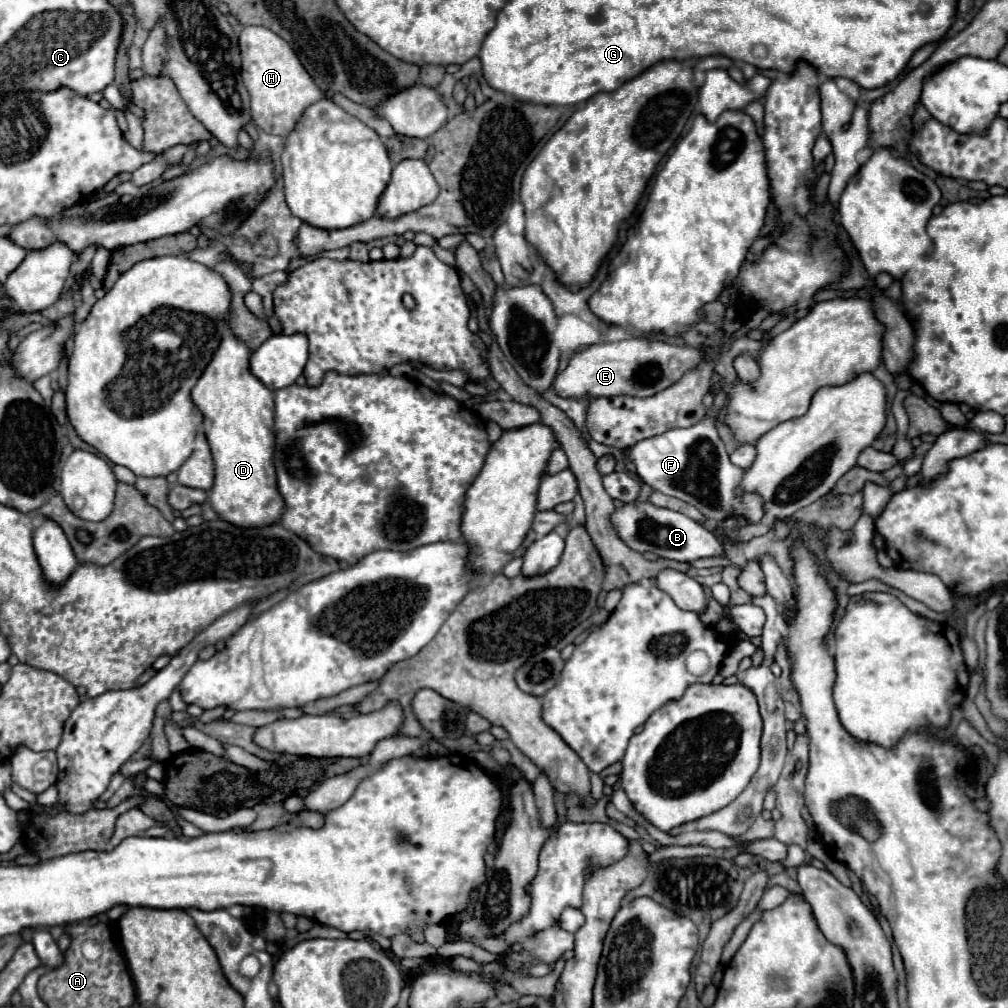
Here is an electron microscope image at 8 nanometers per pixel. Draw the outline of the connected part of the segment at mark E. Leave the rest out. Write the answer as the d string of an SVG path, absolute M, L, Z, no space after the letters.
M625 339L617 343L595 343L577 351L565 371L555 373L551 391L563 399L591 401L597 397L651 397L671 387L681 379L681 375L703 361L703 353L693 347L677 347L665 341L651 339Z

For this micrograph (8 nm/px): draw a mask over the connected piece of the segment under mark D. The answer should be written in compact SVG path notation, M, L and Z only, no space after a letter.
M229 331L191 391L193 405L203 413L203 429L215 461L215 485L209 491L209 503L221 519L237 527L269 525L279 521L283 513L273 469L275 393L251 373L249 359L247 343Z

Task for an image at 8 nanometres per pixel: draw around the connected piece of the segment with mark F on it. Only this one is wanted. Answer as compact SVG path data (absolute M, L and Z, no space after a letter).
M717 387L715 405L711 411L707 411L707 417L703 417L699 425L693 425L687 429L671 429L663 435L643 439L627 447L623 455L635 465L637 477L643 483L647 483L653 491L659 491L695 505L709 519L723 521L725 517L741 515L741 517L747 517L749 521L759 521L763 515L761 497L751 493L743 493L741 497L735 497L733 493L745 471L741 467L735 467L729 461L725 445L719 439L719 433L715 427L715 417L725 405L725 399L727 399L727 393L721 387Z

